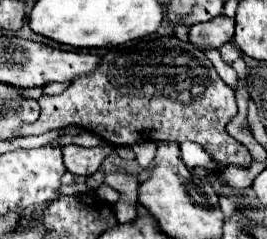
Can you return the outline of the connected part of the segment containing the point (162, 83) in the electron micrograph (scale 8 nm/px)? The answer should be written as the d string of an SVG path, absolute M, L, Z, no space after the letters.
M175 36L141 38L123 44L119 48L113 48L103 56L103 64L89 78L77 78L63 94L59 96L44 94L38 101L41 107L39 120L21 126L19 136L35 136L35 134L45 134L49 130L79 126L87 132L95 132L95 136L99 136L101 140L113 146L133 146L137 142L151 142L151 140L177 142L177 144L191 140L201 144L215 158L215 162L223 166L235 164L245 168L251 164L249 150L225 132L227 122L233 116L237 116L235 92L219 78L211 60L201 50L197 50L191 42L183 42Z

